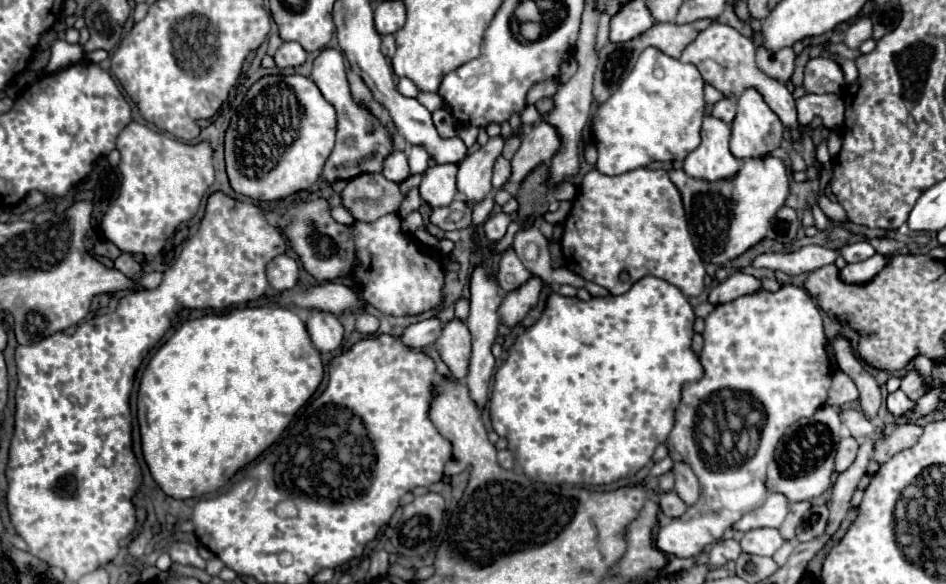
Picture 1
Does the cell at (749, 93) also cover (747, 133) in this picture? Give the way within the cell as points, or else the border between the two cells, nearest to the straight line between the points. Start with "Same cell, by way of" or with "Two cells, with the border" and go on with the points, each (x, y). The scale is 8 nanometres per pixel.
Same cell, by way of (751, 113)

